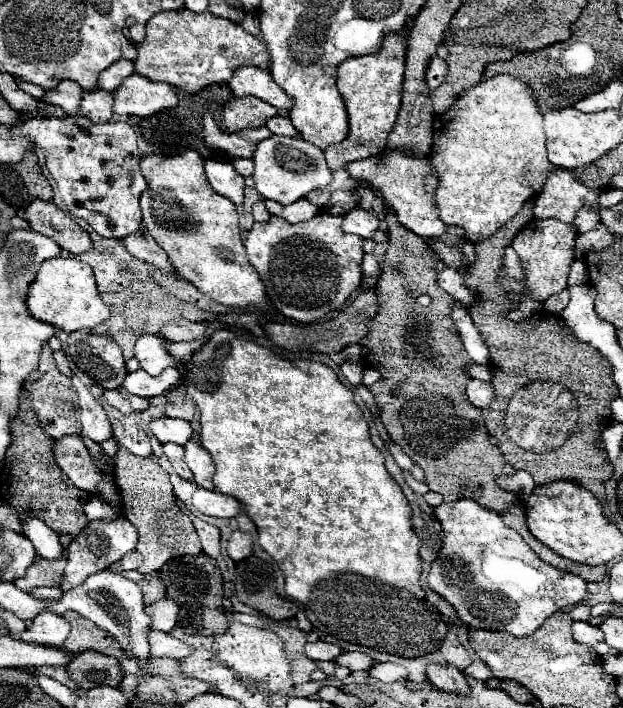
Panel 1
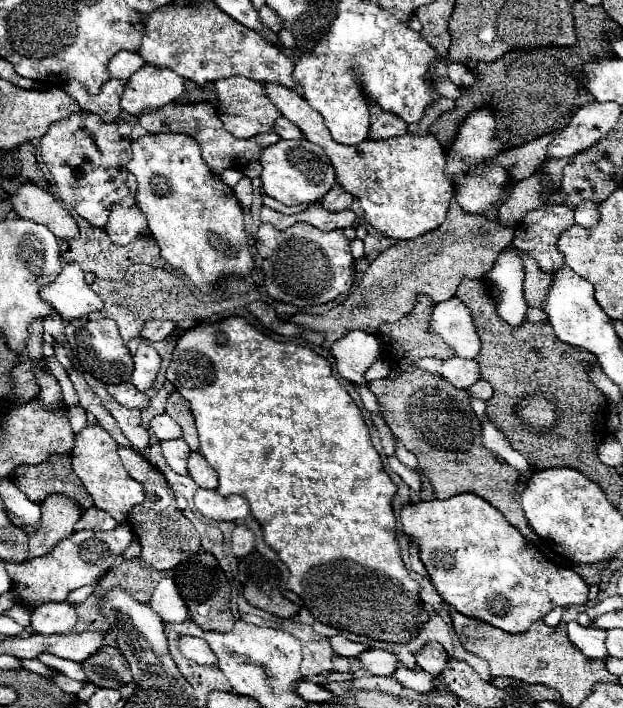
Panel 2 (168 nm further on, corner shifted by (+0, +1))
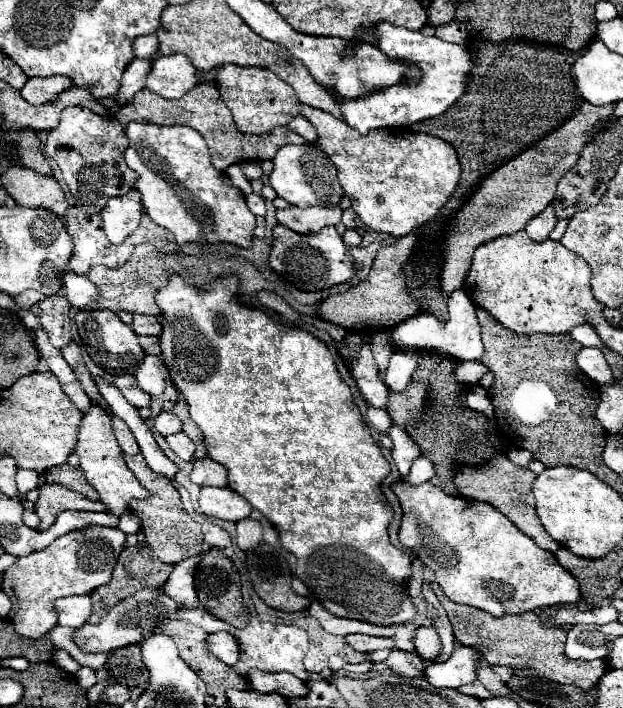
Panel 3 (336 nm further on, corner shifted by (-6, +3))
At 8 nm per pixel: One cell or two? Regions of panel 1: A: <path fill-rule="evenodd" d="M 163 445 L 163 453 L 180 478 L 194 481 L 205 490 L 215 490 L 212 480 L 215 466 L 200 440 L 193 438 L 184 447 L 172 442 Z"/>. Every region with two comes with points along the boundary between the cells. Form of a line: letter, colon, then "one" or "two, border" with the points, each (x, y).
A: two, border (184, 447), (184, 461), (193, 475), (193, 480)

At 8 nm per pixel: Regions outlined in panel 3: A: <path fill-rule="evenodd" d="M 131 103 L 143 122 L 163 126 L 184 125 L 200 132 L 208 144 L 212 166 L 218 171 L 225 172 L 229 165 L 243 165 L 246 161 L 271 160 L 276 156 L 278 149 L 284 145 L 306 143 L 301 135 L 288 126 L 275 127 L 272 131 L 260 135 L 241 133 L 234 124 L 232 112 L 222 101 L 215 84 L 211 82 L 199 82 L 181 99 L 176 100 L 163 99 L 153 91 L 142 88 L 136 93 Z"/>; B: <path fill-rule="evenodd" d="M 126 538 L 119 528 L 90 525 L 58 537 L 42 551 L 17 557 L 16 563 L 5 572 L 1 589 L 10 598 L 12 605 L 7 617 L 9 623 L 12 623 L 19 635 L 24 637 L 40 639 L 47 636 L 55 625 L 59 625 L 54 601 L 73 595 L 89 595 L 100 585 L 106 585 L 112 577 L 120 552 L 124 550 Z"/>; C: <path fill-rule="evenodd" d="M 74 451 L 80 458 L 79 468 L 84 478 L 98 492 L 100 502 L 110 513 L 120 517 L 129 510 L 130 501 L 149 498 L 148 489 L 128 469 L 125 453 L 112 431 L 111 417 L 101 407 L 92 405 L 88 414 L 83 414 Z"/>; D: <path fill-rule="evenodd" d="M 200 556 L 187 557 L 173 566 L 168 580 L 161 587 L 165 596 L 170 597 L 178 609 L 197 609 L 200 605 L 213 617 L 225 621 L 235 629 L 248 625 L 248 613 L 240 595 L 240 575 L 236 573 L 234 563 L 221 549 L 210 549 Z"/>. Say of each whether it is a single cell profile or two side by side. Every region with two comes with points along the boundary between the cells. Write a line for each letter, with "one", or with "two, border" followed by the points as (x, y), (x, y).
A: one
B: one
C: one
D: two, border (200, 559), (193, 572), (194, 590), (200, 604)

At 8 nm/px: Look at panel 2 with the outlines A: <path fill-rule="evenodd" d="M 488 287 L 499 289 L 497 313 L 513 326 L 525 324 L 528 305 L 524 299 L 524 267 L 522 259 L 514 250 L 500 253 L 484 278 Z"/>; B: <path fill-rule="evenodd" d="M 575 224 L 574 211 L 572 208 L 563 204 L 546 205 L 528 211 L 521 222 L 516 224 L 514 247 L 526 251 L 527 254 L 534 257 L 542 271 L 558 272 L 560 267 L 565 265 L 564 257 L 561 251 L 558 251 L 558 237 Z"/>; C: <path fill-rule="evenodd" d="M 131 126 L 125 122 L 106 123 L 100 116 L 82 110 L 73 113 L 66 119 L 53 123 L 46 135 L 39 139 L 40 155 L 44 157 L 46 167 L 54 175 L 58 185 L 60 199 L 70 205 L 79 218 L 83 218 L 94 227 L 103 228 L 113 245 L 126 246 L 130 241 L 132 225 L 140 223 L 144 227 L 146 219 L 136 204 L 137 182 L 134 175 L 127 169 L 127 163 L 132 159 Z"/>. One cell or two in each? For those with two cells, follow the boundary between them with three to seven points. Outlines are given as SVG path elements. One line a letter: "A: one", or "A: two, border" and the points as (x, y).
A: one
B: one
C: two, border (134, 206), (116, 203), (109, 210), (103, 227)

